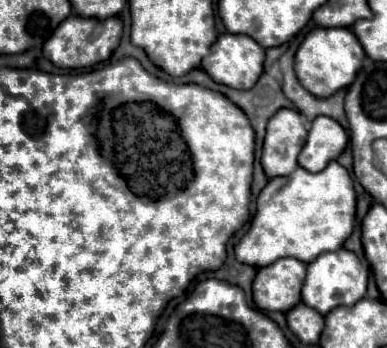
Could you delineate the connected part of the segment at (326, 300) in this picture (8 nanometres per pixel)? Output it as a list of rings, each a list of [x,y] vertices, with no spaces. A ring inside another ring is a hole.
[[[341,247],[333,253],[321,253],[317,261],[307,265],[307,279],[303,283],[301,299],[311,309],[317,309],[321,315],[327,315],[339,305],[355,305],[359,299],[363,299],[367,293],[367,277],[369,271],[361,265],[353,251]]]

